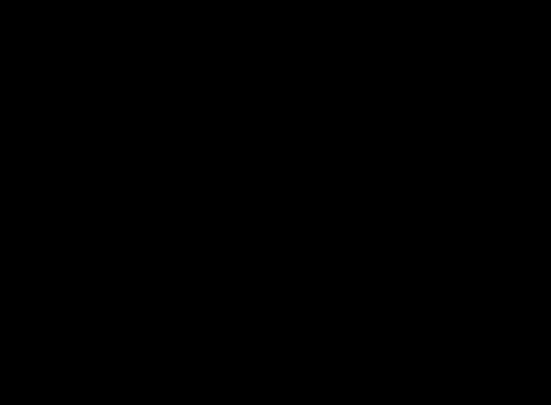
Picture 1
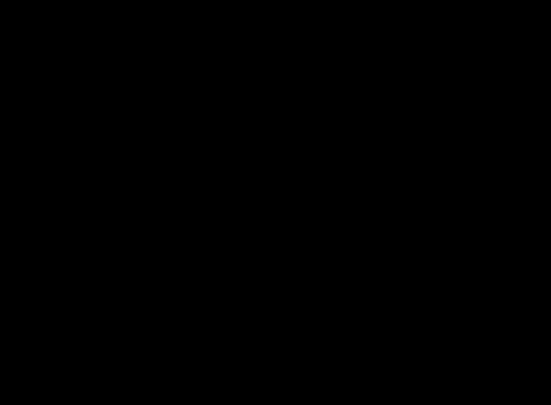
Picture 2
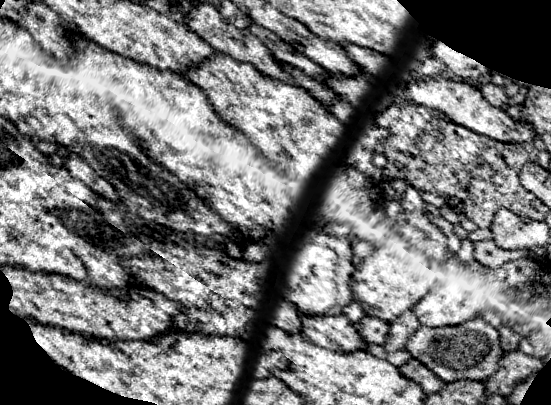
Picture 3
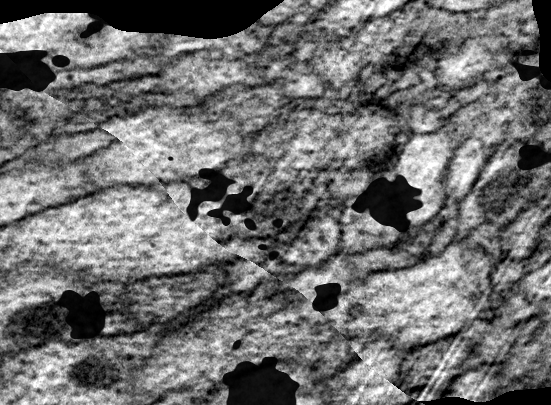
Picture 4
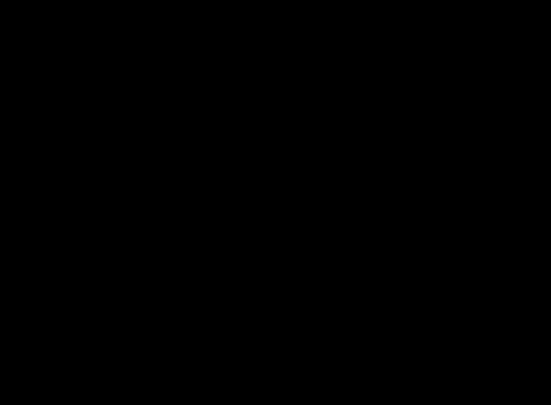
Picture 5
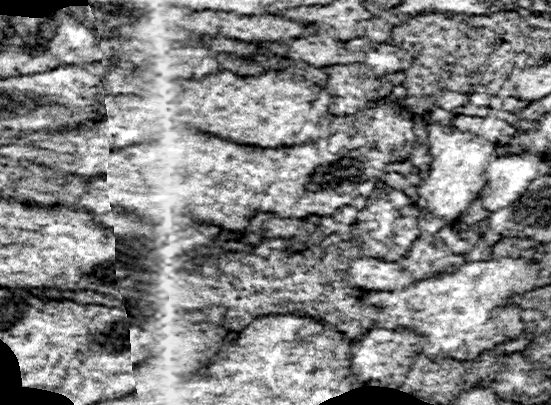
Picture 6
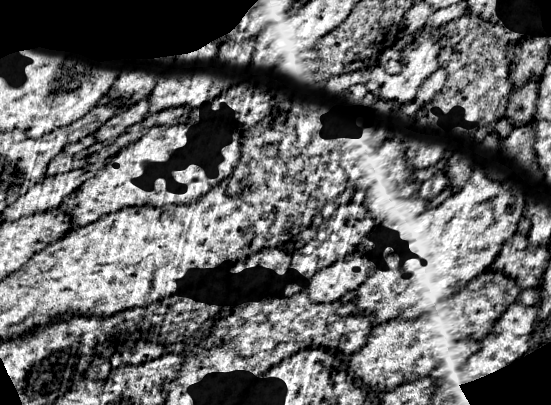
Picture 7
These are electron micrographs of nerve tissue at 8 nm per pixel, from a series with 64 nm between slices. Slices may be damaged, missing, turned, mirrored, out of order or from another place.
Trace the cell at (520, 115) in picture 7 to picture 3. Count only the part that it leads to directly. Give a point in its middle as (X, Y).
(537, 346)

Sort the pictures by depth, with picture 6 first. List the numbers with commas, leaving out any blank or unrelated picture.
6, 3, 4, 7

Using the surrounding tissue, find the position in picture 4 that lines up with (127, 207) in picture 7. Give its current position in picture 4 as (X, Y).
(129, 188)

